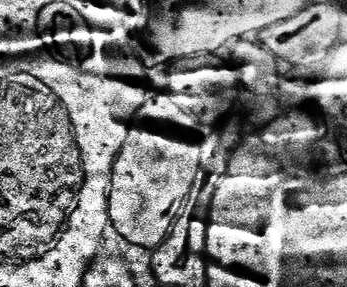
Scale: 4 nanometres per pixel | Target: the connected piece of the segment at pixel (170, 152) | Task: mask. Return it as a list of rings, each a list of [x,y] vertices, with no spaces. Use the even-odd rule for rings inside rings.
[[[167,94],[149,95],[148,101],[140,108],[139,119],[145,120],[145,128],[129,127],[128,137],[114,162],[114,170],[108,187],[108,222],[111,231],[117,232],[128,244],[136,248],[156,249],[159,244],[166,242],[172,229],[173,213],[183,204],[190,194],[190,186],[194,186],[194,177],[198,175],[198,146],[199,139],[192,137],[191,128],[194,121],[174,98]]]

